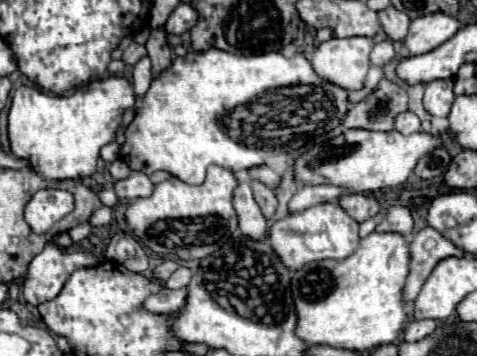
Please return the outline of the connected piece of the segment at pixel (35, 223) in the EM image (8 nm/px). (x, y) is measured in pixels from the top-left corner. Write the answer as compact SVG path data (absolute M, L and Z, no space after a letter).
M38 190L34 198L26 204L24 216L30 228L36 234L44 234L50 230L54 222L70 214L74 208L74 198L66 190Z

